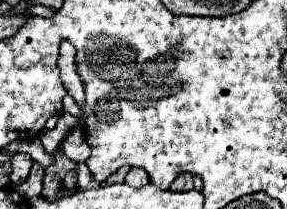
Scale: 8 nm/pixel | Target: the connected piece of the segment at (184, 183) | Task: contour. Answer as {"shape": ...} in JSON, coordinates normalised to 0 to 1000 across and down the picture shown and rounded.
{"shape":[[[631,823],[596,880],[603,919],[645,919],[645,909],[666,909],[666,900],[672,900],[672,861],[666,861],[659,823]]]}

